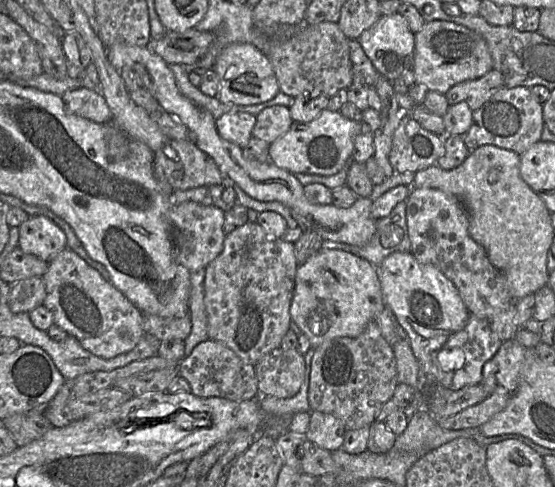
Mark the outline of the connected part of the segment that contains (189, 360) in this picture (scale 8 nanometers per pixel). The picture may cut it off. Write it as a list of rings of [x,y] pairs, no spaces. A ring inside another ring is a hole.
[[[208,339],[199,343],[178,365],[178,372],[188,381],[191,392],[199,397],[220,397],[231,401],[256,399],[259,394],[254,365],[244,362],[223,343]]]

